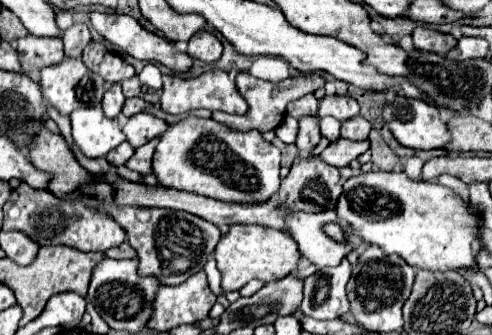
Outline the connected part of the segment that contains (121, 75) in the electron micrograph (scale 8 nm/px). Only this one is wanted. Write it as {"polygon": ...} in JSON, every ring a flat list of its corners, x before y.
{"polygon":[[106,52,104,56,104,62,98,66,98,74,106,80,106,82,122,82,126,78,132,78,136,72,134,72,134,66,128,64,122,56,118,54,112,54,112,52]]}

